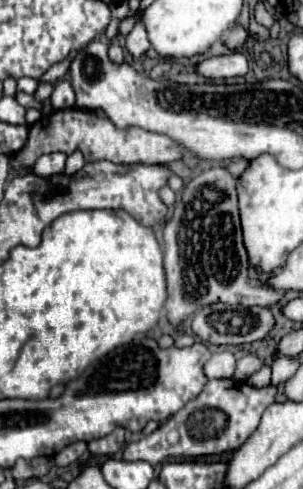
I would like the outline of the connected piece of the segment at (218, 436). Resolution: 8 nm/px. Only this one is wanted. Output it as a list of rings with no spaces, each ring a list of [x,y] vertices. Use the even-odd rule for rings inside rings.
[[[210,380],[202,394],[188,400],[180,412],[168,418],[152,434],[144,436],[138,442],[130,442],[124,448],[124,460],[144,460],[152,466],[162,464],[166,458],[186,456],[220,456],[230,450],[236,450],[246,442],[246,438],[256,430],[262,412],[268,404],[274,402],[278,388],[268,384],[264,388],[254,388],[242,380]]]

